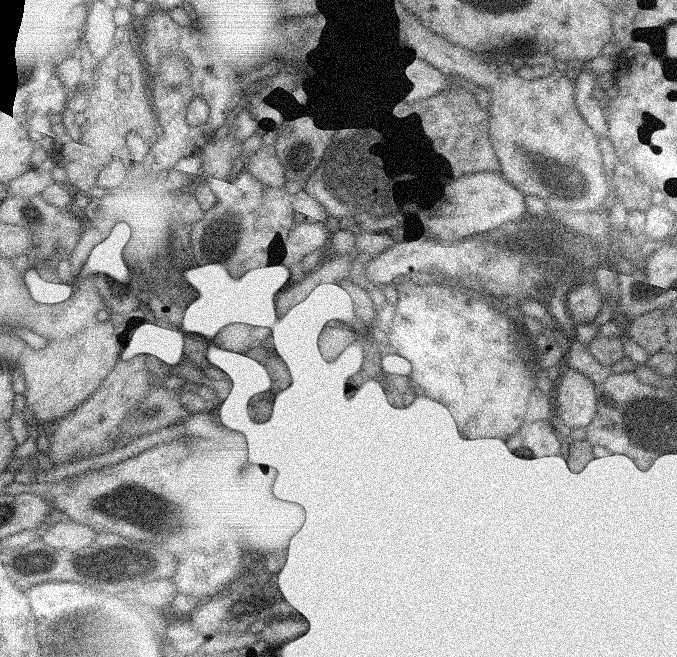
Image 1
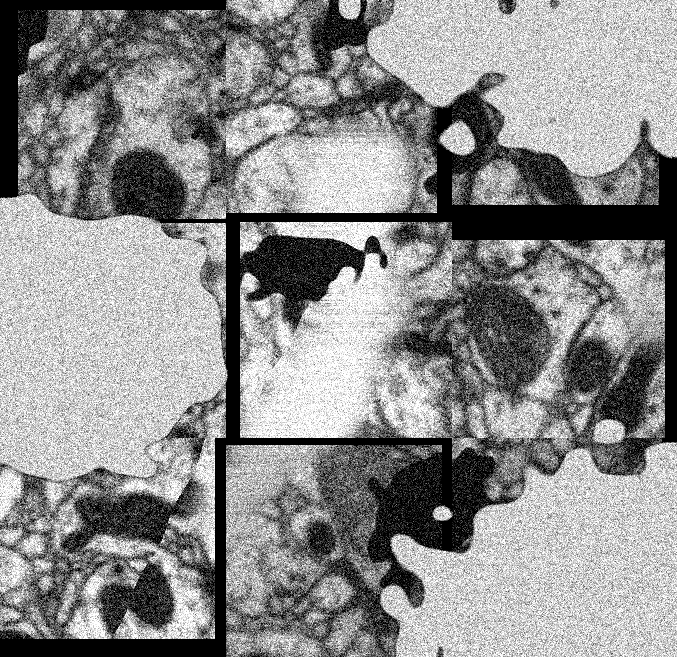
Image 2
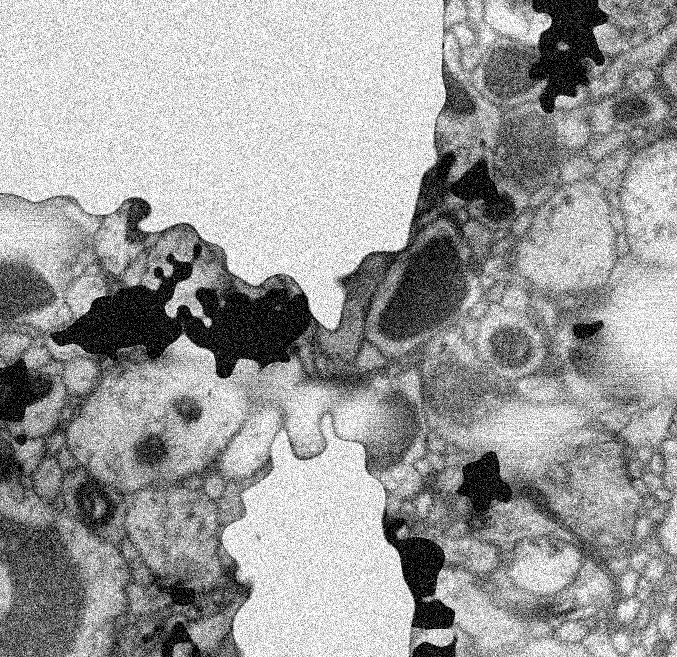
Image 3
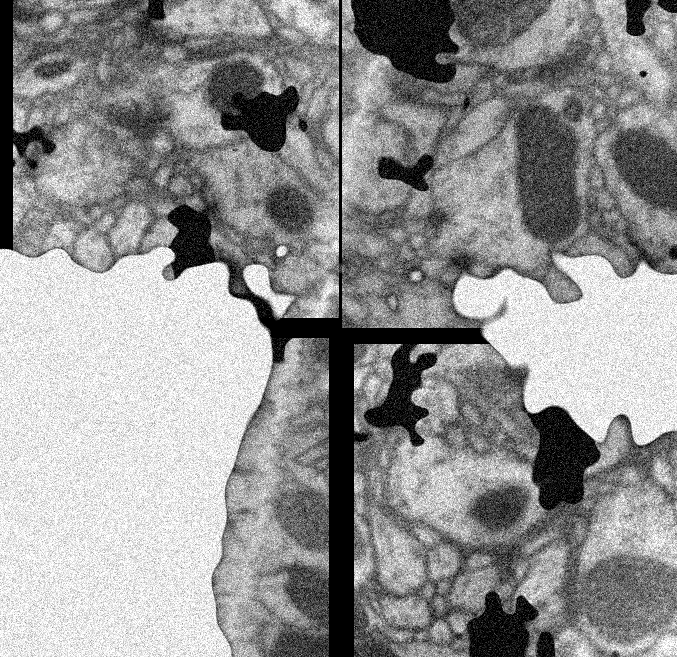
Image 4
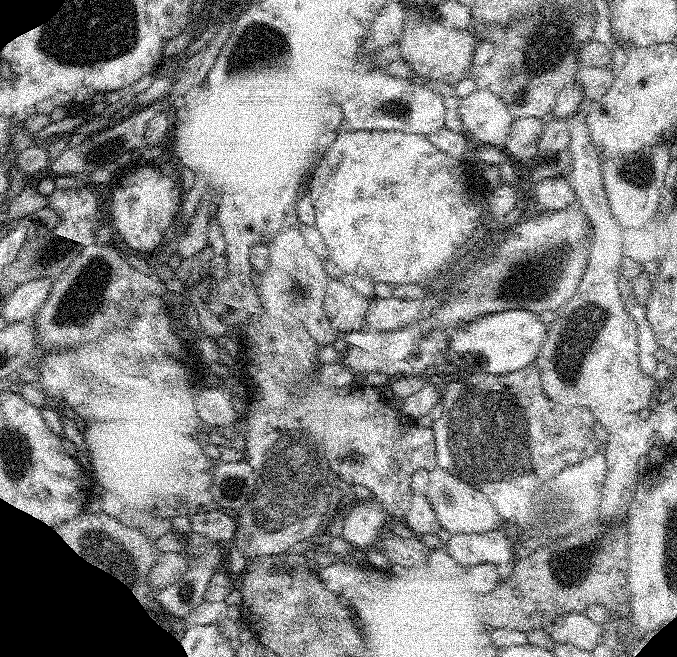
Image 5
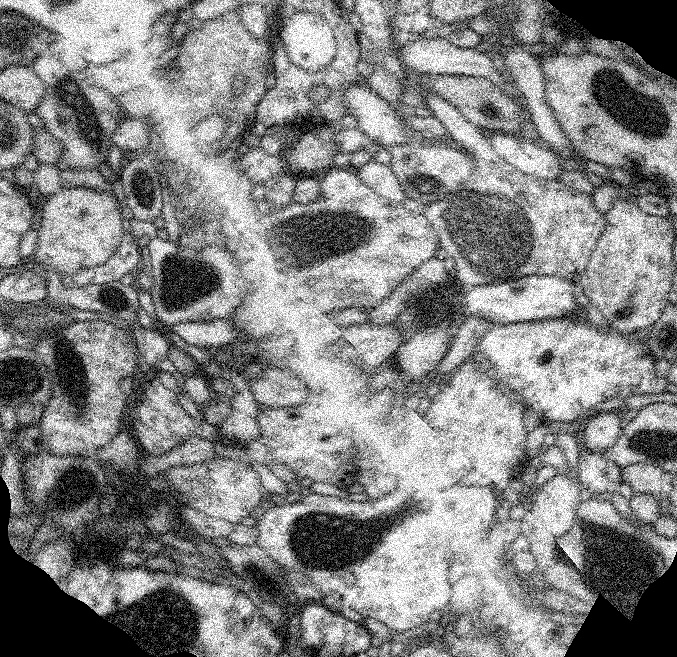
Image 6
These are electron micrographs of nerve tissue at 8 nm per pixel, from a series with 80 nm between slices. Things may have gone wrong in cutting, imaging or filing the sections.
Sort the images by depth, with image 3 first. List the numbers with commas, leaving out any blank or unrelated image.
3, 6, 1, 5, 2, 4

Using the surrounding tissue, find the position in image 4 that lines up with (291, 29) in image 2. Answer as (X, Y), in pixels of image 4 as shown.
(31, 228)

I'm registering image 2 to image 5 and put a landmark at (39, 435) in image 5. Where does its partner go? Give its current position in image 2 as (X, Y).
(157, 566)

